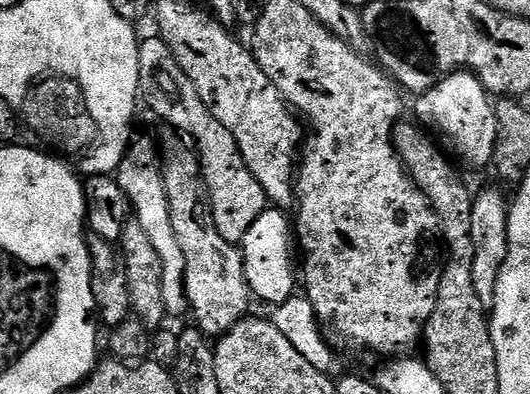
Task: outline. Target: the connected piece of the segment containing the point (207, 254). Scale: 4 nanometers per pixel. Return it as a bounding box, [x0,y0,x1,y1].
[161,128,253,340]

